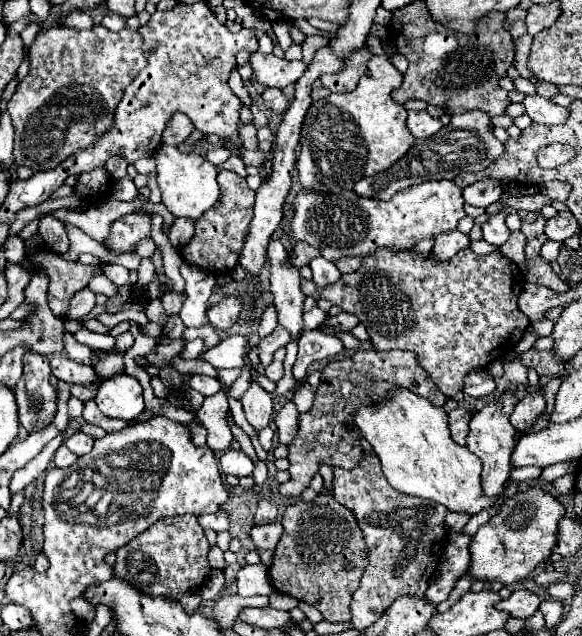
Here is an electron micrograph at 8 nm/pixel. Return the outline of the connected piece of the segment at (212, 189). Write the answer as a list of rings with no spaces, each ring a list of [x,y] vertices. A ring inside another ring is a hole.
[[[161,144],[155,152],[153,158],[157,160],[157,184],[163,196],[163,204],[165,208],[175,216],[175,218],[191,218],[191,220],[199,220],[203,216],[205,210],[209,210],[217,198],[219,198],[219,184],[215,180],[217,176],[217,166],[203,160],[197,154],[181,154],[175,146],[167,146]]]

